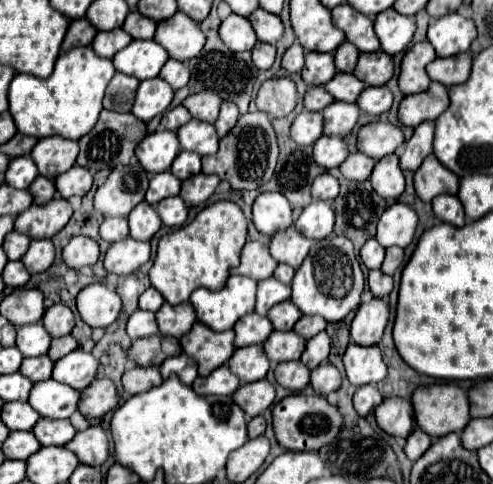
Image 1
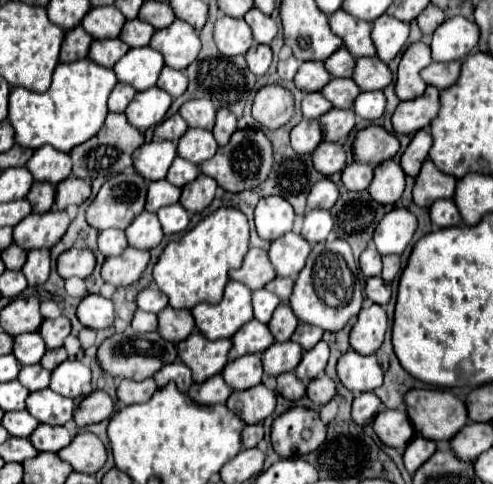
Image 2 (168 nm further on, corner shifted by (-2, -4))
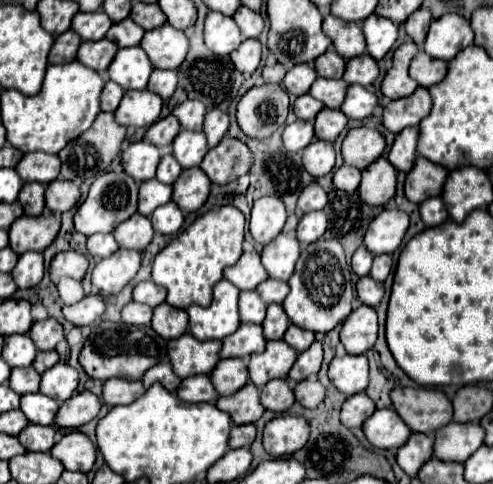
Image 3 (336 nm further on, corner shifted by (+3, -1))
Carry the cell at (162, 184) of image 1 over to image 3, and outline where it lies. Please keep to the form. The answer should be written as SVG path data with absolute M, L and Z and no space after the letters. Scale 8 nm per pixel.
M148 179L140 185L140 203L138 211L146 217L152 215L152 211L172 199L172 185L164 185L158 179Z

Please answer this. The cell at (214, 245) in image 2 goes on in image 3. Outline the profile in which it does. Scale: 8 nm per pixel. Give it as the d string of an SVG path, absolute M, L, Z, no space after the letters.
M230 205L218 211L208 211L200 215L188 229L174 237L154 259L152 281L168 291L166 303L178 309L186 309L196 303L208 307L212 301L212 287L222 279L222 271L234 265L242 255L244 241L244 215Z

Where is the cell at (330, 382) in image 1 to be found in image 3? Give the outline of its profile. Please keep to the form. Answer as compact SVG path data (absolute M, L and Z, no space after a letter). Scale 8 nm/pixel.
M312 375L312 377L308 377L308 379L300 381L300 383L296 383L296 387L294 387L296 401L298 401L300 405L308 407L308 409L318 407L318 405L324 401L324 393L326 393L326 389L324 389L324 385L318 381L316 375Z

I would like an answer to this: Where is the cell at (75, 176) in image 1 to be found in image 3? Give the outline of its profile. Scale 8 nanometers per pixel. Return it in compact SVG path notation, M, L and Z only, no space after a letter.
M56 179L46 187L46 207L52 213L64 213L80 201L80 189L66 179Z

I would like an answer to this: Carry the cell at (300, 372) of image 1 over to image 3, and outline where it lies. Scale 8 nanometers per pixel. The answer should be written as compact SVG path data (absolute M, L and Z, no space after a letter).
M272 379L262 387L260 399L266 409L284 413L294 403L294 391L292 391L292 385L288 383L288 379Z

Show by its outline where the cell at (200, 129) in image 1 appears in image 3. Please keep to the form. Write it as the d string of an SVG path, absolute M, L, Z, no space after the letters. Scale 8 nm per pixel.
M180 131L174 139L174 157L180 161L184 169L200 165L208 151L206 135L200 131Z

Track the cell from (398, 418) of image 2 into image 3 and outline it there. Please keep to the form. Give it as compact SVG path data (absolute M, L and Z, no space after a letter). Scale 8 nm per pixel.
M378 409L368 421L364 421L362 429L366 439L378 449L398 449L412 433L394 409Z

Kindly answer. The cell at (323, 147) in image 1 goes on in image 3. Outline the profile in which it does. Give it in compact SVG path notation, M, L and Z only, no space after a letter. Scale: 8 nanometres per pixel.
M314 139L308 149L304 149L304 167L308 169L308 173L312 173L312 177L322 177L326 173L332 171L336 161L336 153L334 153L334 145L328 141L320 141Z

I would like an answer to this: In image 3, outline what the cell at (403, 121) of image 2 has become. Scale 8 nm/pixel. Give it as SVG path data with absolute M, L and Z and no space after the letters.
M418 87L410 97L396 99L384 109L384 127L392 133L400 133L406 127L418 127L418 123L430 113L432 99L426 87Z

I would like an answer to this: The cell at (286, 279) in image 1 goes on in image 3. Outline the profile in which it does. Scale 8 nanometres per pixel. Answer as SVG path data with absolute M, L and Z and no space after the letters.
M266 279L256 287L256 291L264 299L264 303L270 305L270 303L282 303L286 293L290 291L290 287L288 287L288 283L278 281L278 279Z

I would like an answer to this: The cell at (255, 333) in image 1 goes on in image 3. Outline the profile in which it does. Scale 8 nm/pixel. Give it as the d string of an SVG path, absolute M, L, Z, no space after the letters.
M242 323L236 333L222 341L220 357L250 357L252 353L260 353L266 347L266 339L262 333L262 325Z

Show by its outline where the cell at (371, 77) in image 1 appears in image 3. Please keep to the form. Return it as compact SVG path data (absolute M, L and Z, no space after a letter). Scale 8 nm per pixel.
M364 53L364 55L358 55L358 57L348 59L344 81L358 83L362 87L370 87L376 81L378 75L380 75L378 63L368 53Z

